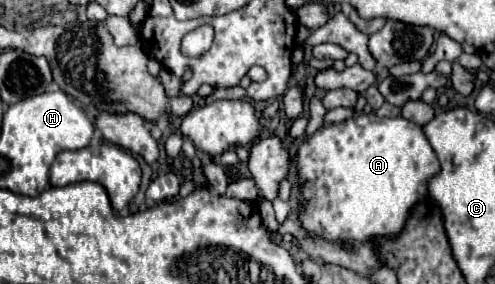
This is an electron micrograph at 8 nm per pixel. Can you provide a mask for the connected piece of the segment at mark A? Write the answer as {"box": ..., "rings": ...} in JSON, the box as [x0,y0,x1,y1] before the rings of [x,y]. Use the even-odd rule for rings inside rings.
{"box":[293,113,440,247],"rings":[[[358,113],[346,121],[324,125],[306,137],[293,158],[300,187],[300,225],[308,235],[352,247],[354,241],[374,243],[378,237],[396,237],[412,207],[428,197],[428,181],[440,173],[440,163],[426,141],[424,129],[404,117],[376,117]]]}

